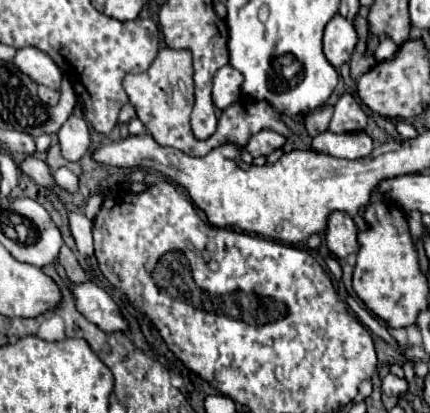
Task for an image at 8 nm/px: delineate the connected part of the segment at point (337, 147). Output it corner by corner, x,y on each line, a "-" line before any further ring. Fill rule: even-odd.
325,131
313,138
311,148
339,159
361,159
371,153
373,141
364,131
336,134

